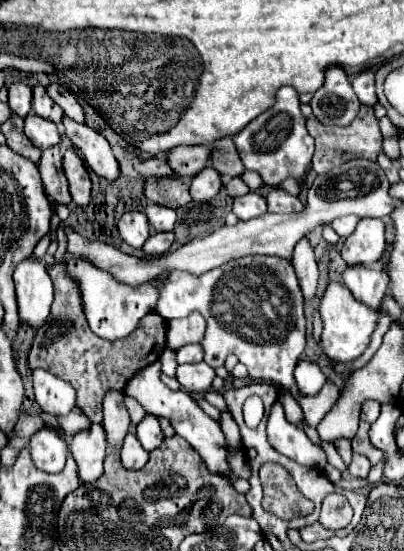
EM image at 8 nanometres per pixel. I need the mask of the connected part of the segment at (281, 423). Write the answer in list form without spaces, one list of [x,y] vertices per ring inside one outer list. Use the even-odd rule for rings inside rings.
[[[278,405],[272,407],[267,429],[268,440],[278,452],[298,461],[298,463],[324,469],[324,465],[326,465],[324,451],[308,439],[302,425],[292,425],[286,421],[282,407],[278,407]],[[276,441],[278,441],[277,447]]]

